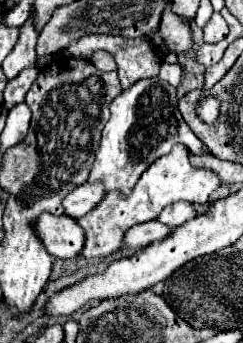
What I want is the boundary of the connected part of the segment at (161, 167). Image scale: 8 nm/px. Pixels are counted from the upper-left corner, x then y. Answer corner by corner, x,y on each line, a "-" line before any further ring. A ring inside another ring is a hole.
174,145
172,151
160,159
156,159
134,185
128,197
122,197
118,191
112,191
104,197
104,201
92,209
86,217
78,219
78,225
86,233
86,245
82,255
84,257
102,257
122,247
122,231
130,229
136,223
152,221
160,215
160,211
174,203
174,201
192,201
192,203
208,203
212,191
222,185
220,177
210,169
200,169
190,163
190,149
186,145

